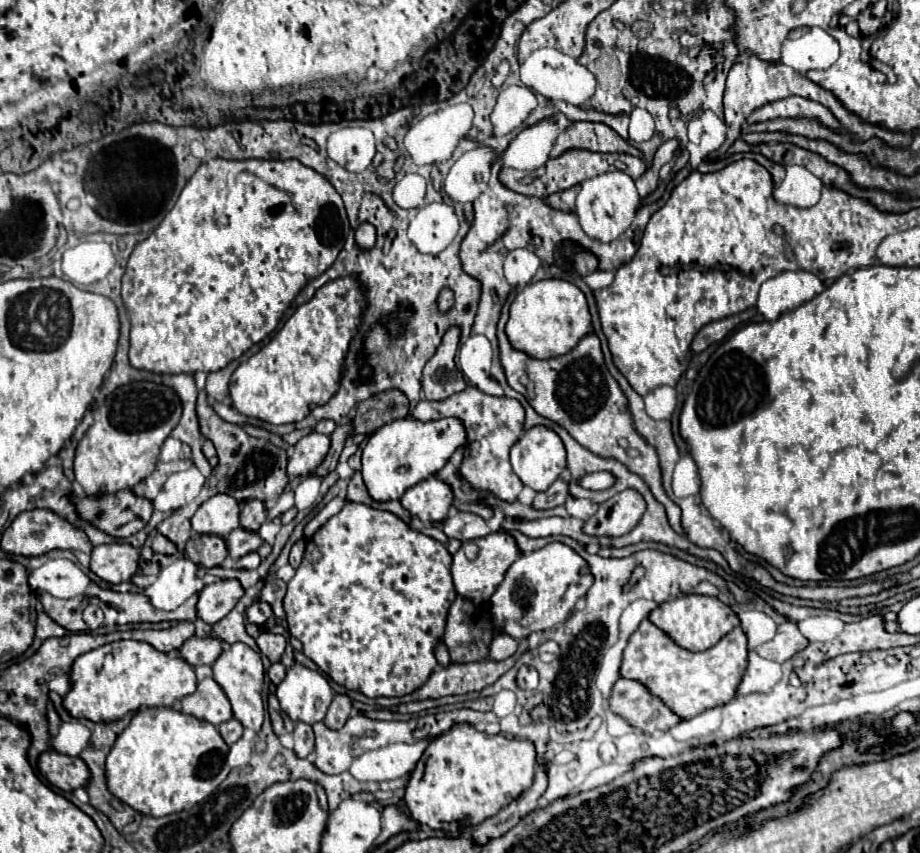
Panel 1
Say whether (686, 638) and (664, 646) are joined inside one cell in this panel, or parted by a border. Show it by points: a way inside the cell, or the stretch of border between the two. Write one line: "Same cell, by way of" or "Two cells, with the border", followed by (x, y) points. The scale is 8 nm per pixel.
Two cells, with the border (648, 619), (659, 630), (665, 632), (677, 646), (691, 652), (709, 650), (723, 636), (729, 634), (733, 628), (740, 626)

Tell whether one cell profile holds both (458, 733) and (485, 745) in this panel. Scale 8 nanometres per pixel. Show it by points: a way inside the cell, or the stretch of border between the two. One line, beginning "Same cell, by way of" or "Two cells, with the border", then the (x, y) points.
Same cell, by way of (471, 737)

